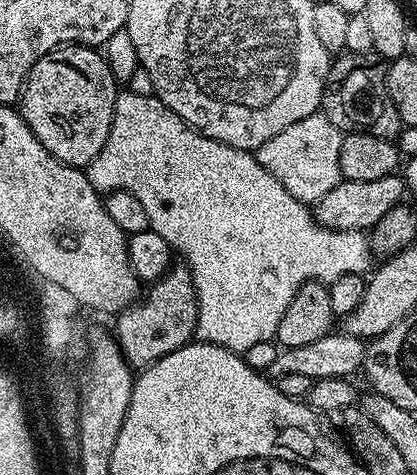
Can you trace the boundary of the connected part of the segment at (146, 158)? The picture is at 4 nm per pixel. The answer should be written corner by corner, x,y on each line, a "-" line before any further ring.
123,90
116,95
113,126
109,130
109,138
105,138
105,146
101,146
101,154
93,158
93,162
87,165
85,171
91,185
101,194
109,192
133,194
133,198
137,198
141,206
145,206
150,231
161,234
161,238
165,238
167,245
177,253
178,259
179,256
183,259
180,261
191,271
195,297
199,303
194,339
204,344
216,344
231,352
243,354
249,350
249,346
254,346
257,342
274,341
277,326
289,302
293,300
293,294
297,294
299,287
307,280
330,282
341,278
341,274
367,274
372,271
373,249
370,239
362,231
342,232
321,226
315,221
312,209
302,204
297,198
293,198
293,194
289,194
289,190
285,190
285,186
281,186
281,182
277,182
277,178
273,178
273,174
269,174
269,170
265,170
265,166
261,166
261,162
257,162
257,158
248,149
234,148
203,136
200,132
190,128
176,112
169,110
169,106
165,106
154,94
146,96

